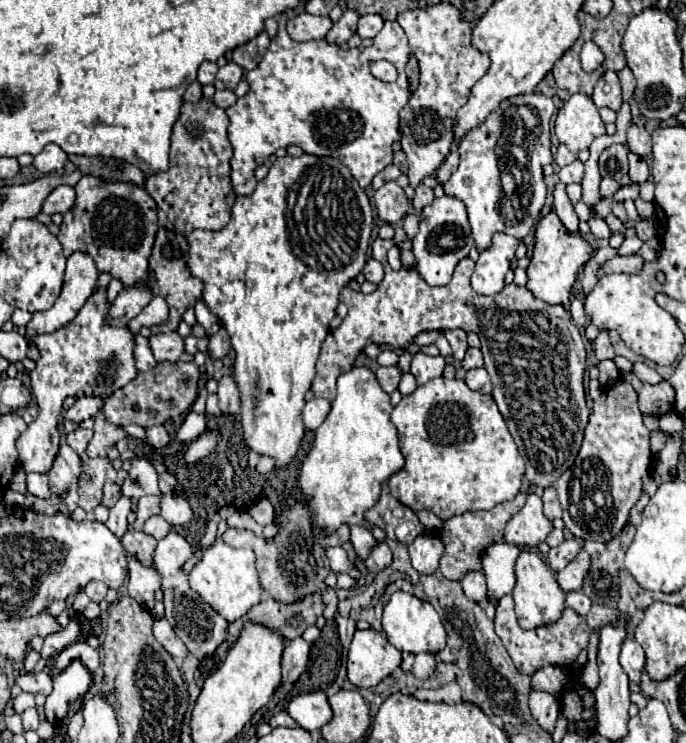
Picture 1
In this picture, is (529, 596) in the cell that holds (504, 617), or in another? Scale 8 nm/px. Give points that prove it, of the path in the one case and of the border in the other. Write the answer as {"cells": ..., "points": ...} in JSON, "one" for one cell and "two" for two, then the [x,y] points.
{"cells":"two","points":[[512,594],[514,611],[516,612],[519,626],[525,630],[532,630],[557,622],[563,615],[563,610],[566,607]]}

